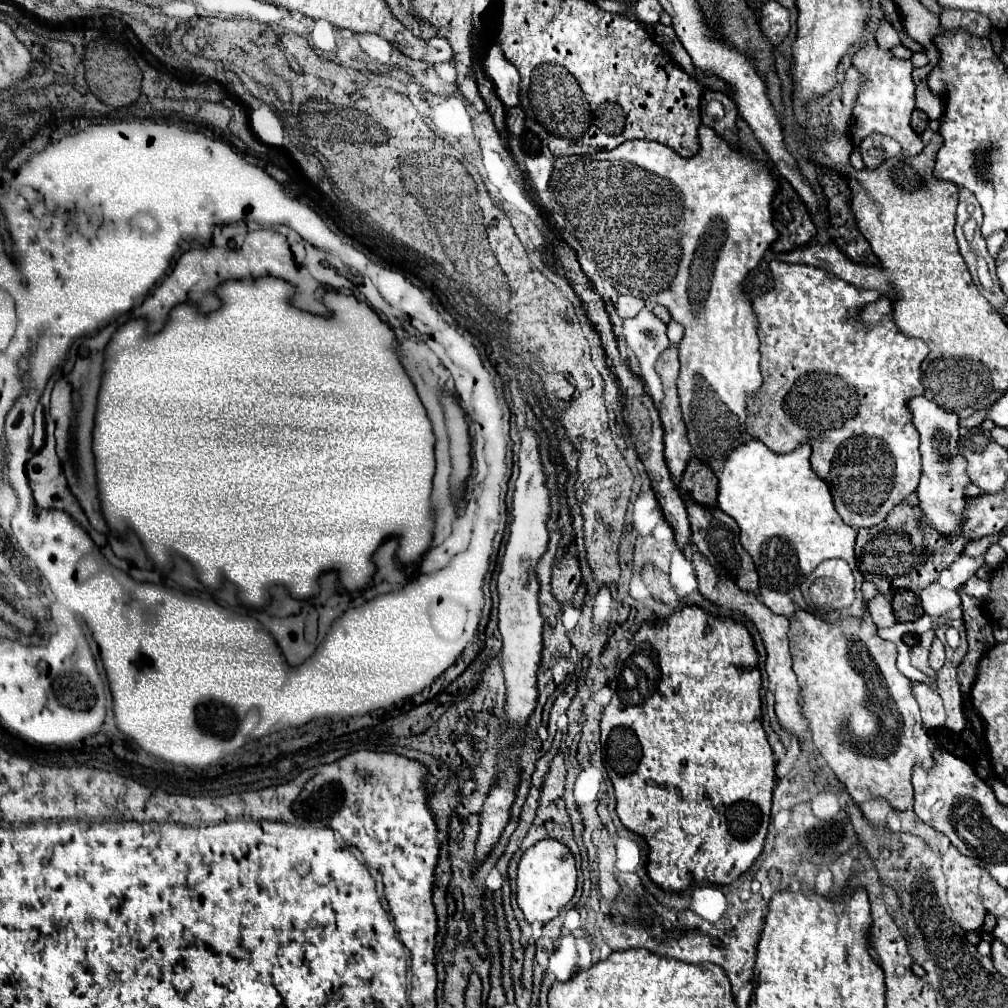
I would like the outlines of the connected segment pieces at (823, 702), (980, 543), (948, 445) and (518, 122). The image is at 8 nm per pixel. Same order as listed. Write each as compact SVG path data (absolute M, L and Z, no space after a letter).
M796 610L790 620L788 638L800 684L800 706L804 718L810 722L814 746L854 802L862 804L882 796L894 810L912 808L912 766L922 764L930 768L934 744L922 728L920 708L910 690L912 682L896 668L896 644L878 636L878 626L868 612L862 618L846 618L846 622L822 622L822 618L808 610Z
M984 536L984 538L980 538L980 540L970 540L970 542L966 544L966 548L964 548L964 554L972 556L972 558L984 556L986 550L988 550L988 546L992 546L992 544L998 542L998 540L1000 540L1000 536Z
M924 396L912 398L910 408L912 408L912 422L914 426L918 426L916 430L920 432L920 454L922 454L922 478L916 490L920 498L920 508L924 510L924 518L920 524L922 526L932 524L946 538L954 538L958 536L958 514L966 504L964 488L966 484L970 484L970 478L966 474L966 460L956 450L958 416L926 400Z
M514 106L514 110L506 110L506 124L508 124L508 130L514 138L518 138L522 134L524 118L526 118L526 114L524 114L522 106Z

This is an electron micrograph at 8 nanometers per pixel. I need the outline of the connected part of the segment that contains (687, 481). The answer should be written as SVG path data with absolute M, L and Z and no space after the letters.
M692 456L680 480L680 490L704 506L714 506L718 496L718 478L706 464Z

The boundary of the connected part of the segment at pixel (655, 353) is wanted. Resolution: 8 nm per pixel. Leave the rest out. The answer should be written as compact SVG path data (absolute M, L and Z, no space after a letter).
M642 308L634 318L624 320L624 338L638 356L640 372L648 386L648 394L654 398L656 408L660 408L662 380L654 372L654 362L670 346L670 340L666 336L666 324L650 308Z

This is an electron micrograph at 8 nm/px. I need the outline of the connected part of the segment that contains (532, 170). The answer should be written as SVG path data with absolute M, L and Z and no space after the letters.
M544 146L538 154L532 154L532 156L526 158L526 162L524 162L526 170L524 172L526 172L530 186L536 192L548 190L550 176L552 176L552 170L554 170L554 160L556 160L556 156L550 152L548 146Z

